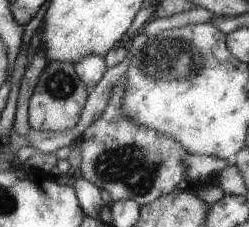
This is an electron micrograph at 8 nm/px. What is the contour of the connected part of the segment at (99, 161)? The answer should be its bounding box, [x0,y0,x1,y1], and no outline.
[79,75,188,207]

